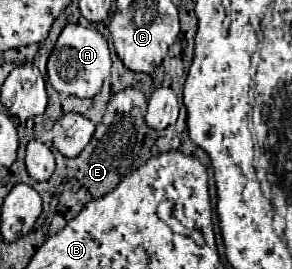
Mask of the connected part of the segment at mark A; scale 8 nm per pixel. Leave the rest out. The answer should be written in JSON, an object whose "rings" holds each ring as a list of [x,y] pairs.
{"rings":[[[66,25],[48,57],[50,85],[60,93],[86,99],[86,97],[94,97],[102,89],[104,79],[108,77],[110,77],[108,41],[96,29],[82,27],[82,25]]]}

